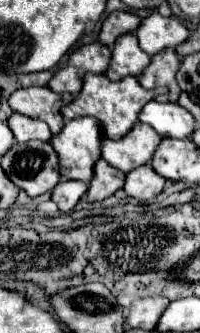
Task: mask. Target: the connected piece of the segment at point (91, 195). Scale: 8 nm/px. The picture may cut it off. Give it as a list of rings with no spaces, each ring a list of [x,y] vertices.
[[[97,160],[95,168],[93,168],[93,180],[89,182],[89,190],[85,194],[87,202],[101,202],[107,196],[111,196],[113,192],[117,192],[119,188],[123,188],[123,180],[125,174],[121,174],[117,168],[109,166],[105,160]]]

